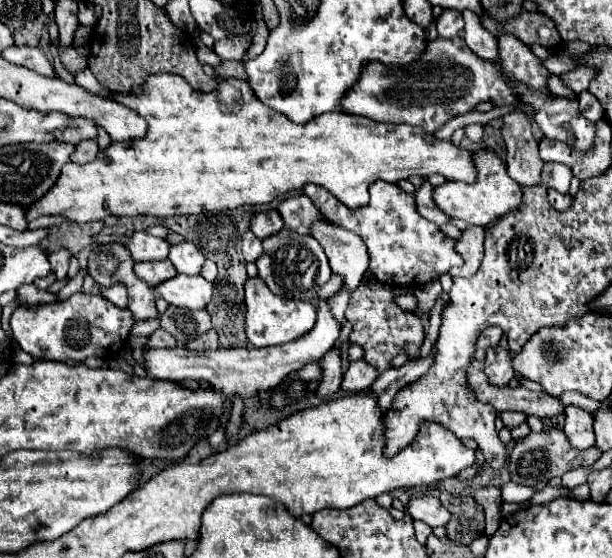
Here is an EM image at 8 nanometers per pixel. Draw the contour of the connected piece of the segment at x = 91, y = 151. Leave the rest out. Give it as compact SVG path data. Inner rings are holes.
M84 140L76 146L76 152L72 156L72 162L78 162L78 164L84 164L84 162L90 162L98 156L100 148L98 148L98 142L96 140Z

